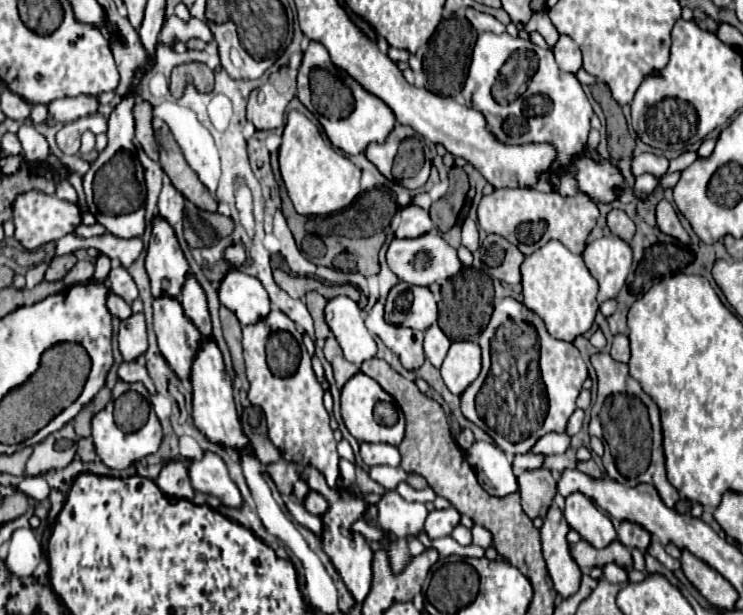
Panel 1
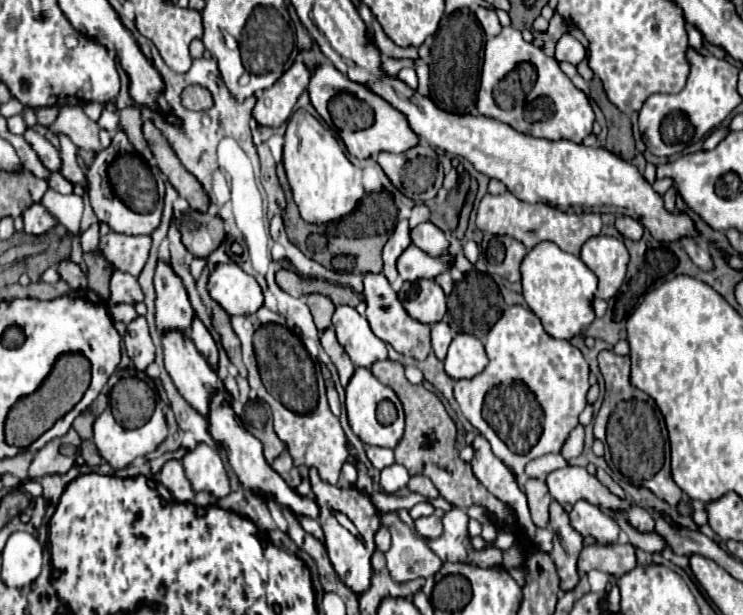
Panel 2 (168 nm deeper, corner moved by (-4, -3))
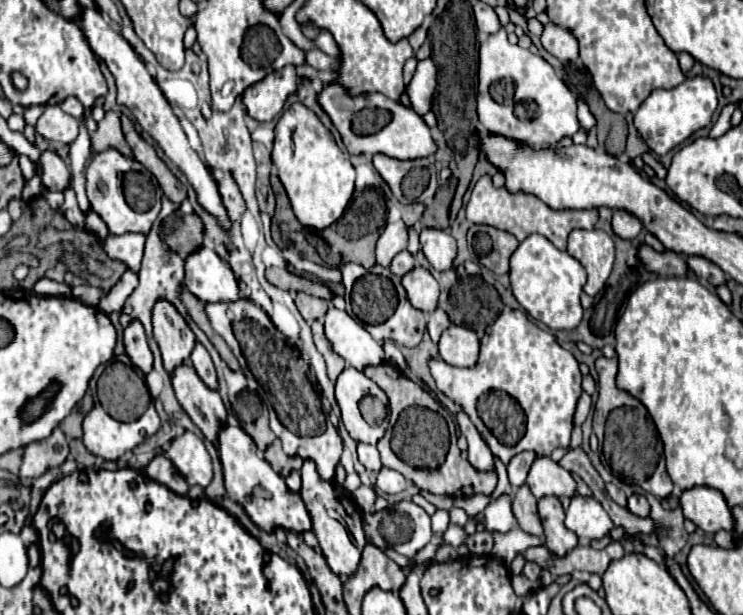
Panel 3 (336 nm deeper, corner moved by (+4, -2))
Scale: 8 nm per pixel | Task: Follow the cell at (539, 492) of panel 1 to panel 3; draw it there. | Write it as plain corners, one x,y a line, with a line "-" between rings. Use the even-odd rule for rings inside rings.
521,485
513,497
513,515
525,533
537,537
543,535
543,527
537,515
537,499
527,485

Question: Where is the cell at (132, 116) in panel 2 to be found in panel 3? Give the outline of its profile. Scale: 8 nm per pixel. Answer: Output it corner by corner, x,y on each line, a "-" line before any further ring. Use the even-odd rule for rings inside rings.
107,111
105,117
97,123
97,131
91,133
91,149
93,149
93,155
99,153
99,151
105,151
109,147
113,147
121,155
131,157
131,149
129,149
125,137
123,137
119,117
121,115
115,113
115,111

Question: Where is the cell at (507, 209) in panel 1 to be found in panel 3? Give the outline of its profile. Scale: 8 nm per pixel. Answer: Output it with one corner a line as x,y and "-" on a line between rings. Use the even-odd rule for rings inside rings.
483,175
477,185
473,187
473,193
467,203
467,221
471,223
485,223
493,225
497,229
505,229
511,235
515,235
519,241
529,237
531,233
539,233
547,237
557,249
565,249
567,235
573,229
593,229
599,219
597,209
561,209
553,211
549,205
545,205
541,199
533,197
531,193
509,193
505,187
493,187
491,175

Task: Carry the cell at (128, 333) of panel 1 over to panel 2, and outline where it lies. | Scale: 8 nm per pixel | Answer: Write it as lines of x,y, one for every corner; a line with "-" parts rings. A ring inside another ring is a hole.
143,316
135,318
123,336
129,358
135,362
137,370
145,370
155,360
155,346
149,336
149,326

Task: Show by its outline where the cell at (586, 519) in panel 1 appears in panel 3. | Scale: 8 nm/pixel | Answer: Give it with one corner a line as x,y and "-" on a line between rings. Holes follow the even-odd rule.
575,495
567,509
565,527
577,533
581,545
587,545
593,539
605,537
613,529
613,521
599,501
593,497

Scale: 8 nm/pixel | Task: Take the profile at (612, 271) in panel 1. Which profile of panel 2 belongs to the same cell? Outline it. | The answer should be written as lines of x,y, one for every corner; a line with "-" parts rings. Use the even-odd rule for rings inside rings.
595,236
589,238
581,250
581,260
595,272
599,278
599,288
595,298
609,300
625,282
629,252
625,244
613,236

